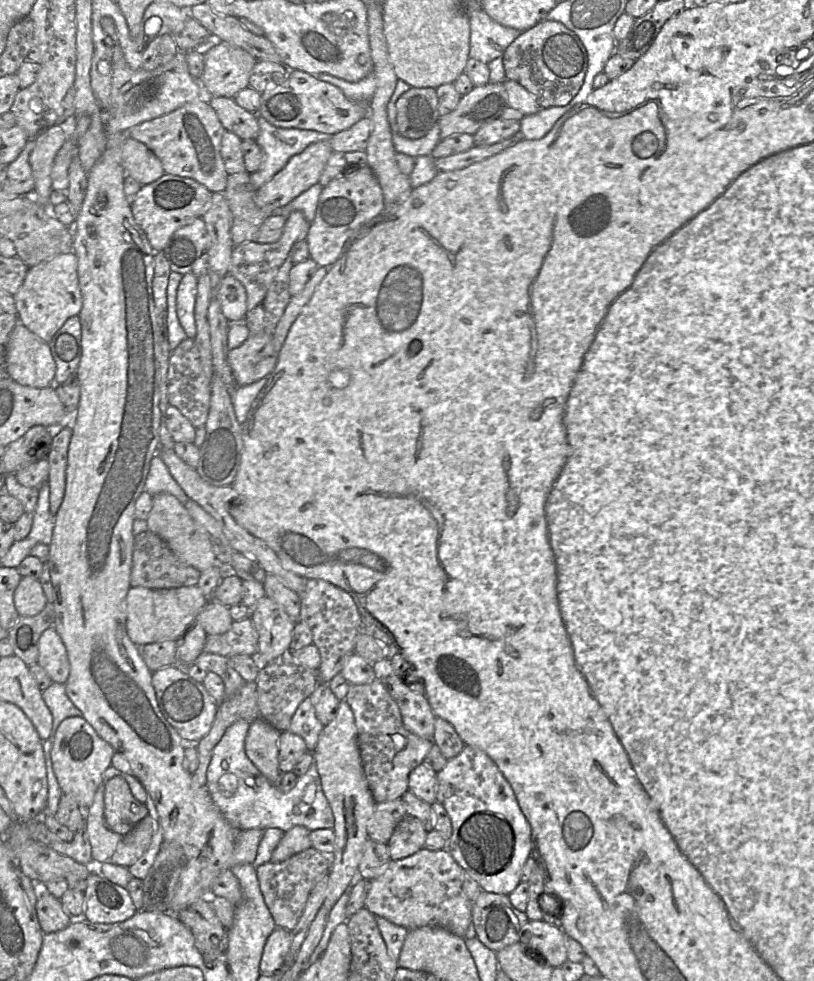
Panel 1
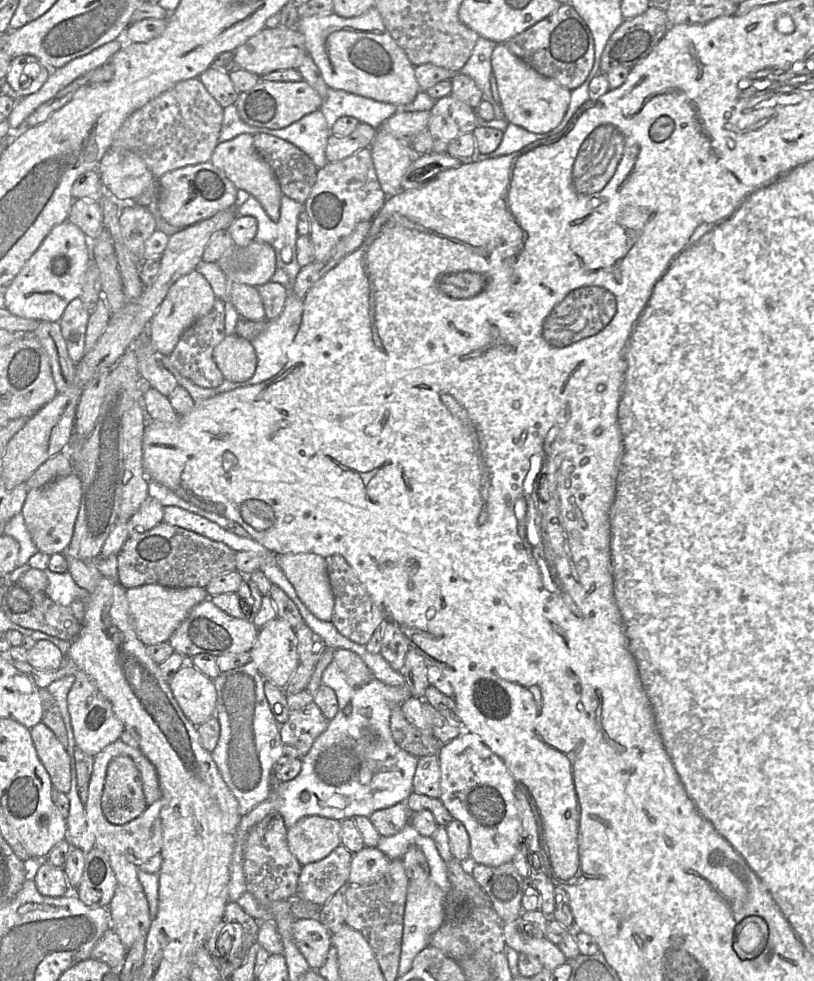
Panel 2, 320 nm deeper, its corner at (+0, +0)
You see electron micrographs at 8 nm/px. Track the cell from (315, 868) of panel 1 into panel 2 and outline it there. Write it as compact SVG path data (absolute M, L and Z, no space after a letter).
M339 845L325 858L302 866L295 898L323 906L348 884L351 853Z

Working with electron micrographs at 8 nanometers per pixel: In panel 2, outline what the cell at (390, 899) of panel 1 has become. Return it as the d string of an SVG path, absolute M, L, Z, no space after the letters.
M364 847L352 855L349 885L369 885L386 873L391 859L377 847Z

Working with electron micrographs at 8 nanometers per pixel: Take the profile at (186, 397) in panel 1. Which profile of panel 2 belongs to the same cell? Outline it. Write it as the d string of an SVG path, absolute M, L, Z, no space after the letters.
M216 298L211 311L196 320L182 334L170 353L169 360L183 377L196 385L203 388L215 388L224 381L224 377L214 361L213 351L225 336L225 302Z

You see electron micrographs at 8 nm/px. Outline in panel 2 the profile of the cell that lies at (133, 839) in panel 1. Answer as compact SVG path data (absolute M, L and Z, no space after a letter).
M108 854L108 858L117 879L115 894L108 907L111 916L111 928L117 933L128 951L138 938L146 937L152 923L152 917L147 898L138 878L138 868L121 855Z

